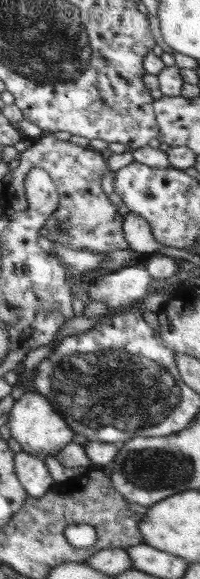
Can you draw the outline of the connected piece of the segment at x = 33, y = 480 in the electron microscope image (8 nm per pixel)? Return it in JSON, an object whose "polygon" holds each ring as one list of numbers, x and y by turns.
{"polygon":[[22,450,17,453,17,476,31,498,41,498,55,485,44,459]]}

